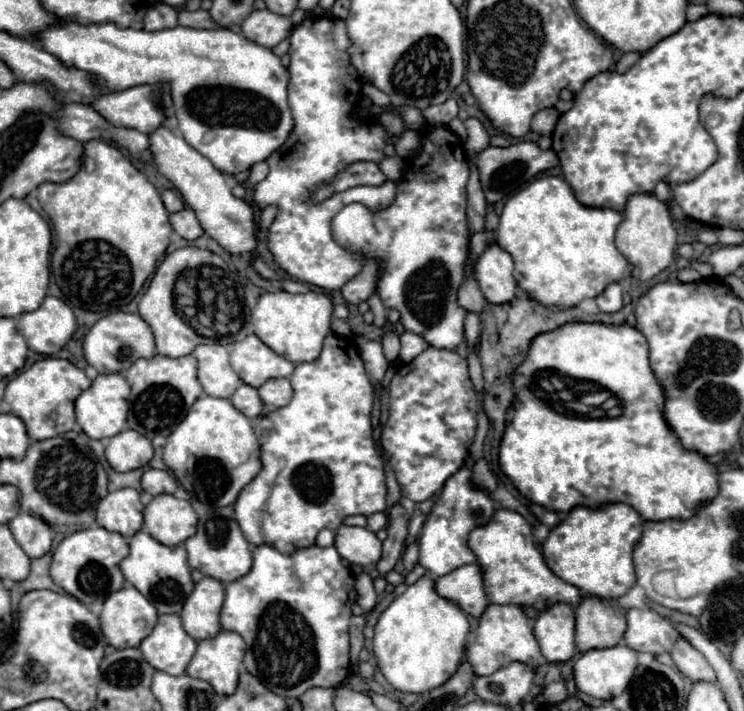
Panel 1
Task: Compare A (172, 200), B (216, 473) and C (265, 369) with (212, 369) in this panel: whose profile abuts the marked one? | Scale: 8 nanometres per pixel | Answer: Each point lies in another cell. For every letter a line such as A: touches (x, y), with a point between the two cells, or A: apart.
A: apart
B: touches (216, 397)
C: touches (232, 367)

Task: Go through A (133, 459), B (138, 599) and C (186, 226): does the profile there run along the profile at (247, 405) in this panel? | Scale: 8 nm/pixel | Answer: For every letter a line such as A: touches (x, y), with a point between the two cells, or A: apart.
A: apart
B: apart
C: apart

